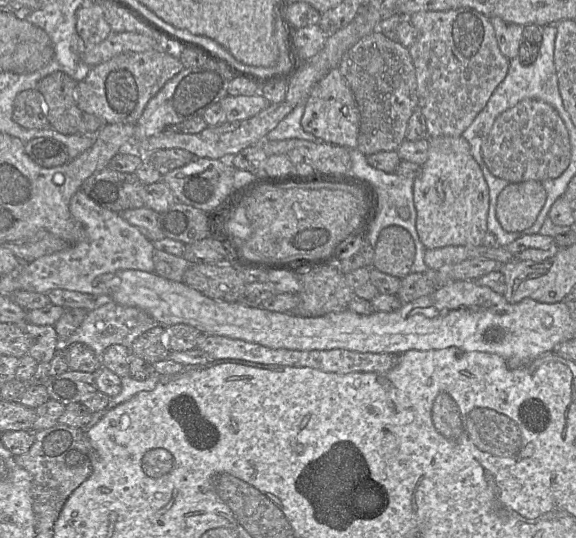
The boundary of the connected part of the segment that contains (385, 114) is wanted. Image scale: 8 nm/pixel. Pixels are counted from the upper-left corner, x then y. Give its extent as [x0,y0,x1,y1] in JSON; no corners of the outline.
[338,30,418,156]

